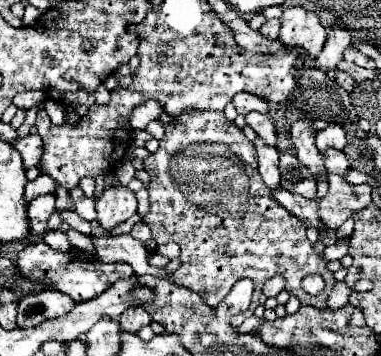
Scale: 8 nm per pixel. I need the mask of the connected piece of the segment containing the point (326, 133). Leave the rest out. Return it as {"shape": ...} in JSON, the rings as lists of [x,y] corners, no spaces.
{"shape":[[[328,124],[324,130],[316,132],[316,146],[320,152],[324,152],[326,148],[344,148],[346,144],[346,132],[340,124]]]}

